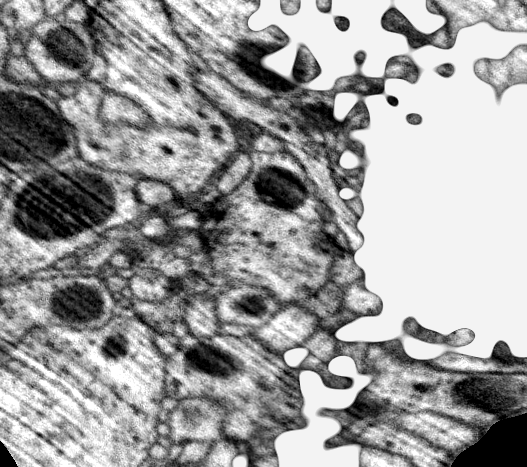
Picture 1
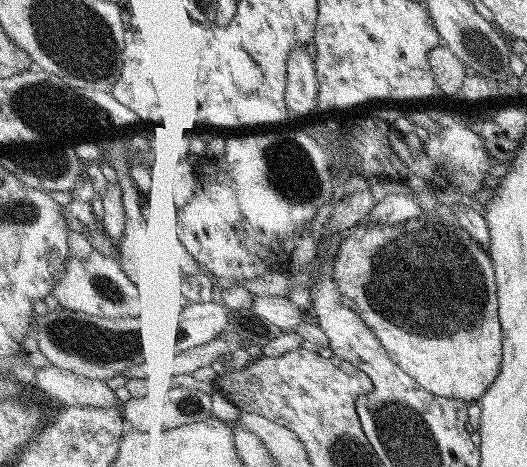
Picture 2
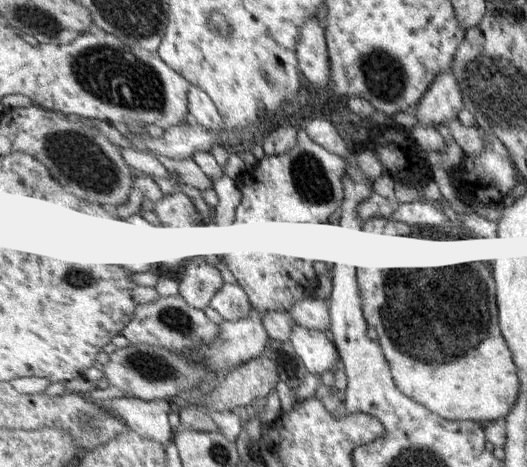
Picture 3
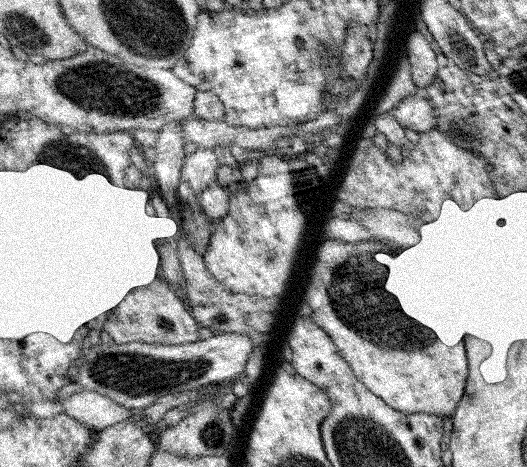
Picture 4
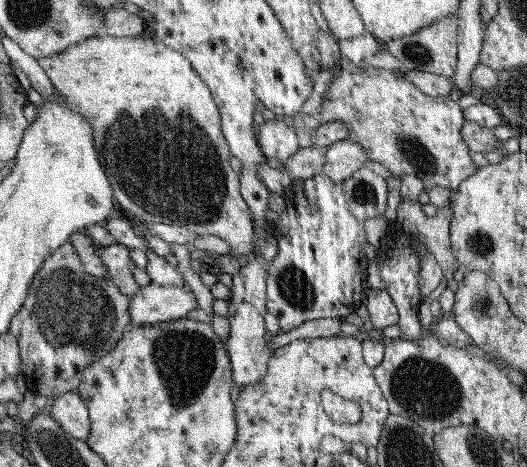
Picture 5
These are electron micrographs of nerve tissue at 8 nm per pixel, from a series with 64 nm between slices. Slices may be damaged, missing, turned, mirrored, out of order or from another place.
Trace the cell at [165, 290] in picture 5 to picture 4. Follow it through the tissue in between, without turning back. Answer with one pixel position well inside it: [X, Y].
[418, 114]

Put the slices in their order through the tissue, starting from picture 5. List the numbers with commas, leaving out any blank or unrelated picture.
5, 1, 3, 2, 4

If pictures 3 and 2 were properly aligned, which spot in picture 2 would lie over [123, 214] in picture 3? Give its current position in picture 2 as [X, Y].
[70, 197]

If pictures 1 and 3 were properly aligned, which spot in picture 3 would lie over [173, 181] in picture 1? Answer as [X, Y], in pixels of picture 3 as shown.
[225, 112]

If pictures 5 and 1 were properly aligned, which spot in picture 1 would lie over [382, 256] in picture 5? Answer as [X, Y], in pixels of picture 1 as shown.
[200, 267]

